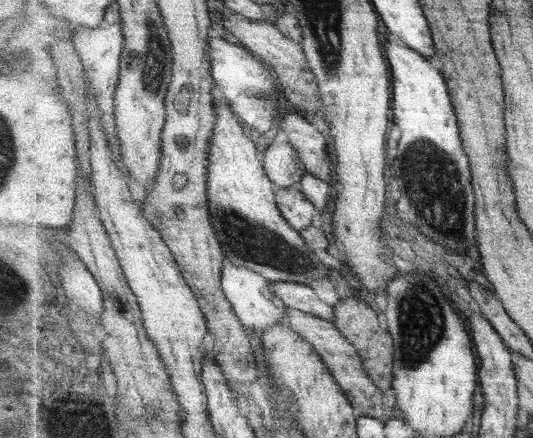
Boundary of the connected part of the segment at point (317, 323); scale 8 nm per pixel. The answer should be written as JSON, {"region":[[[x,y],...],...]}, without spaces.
{"region":[[[287,307],[286,316],[289,319],[291,328],[304,338],[304,340],[308,341],[314,347],[314,350],[323,358],[324,364],[334,374],[336,382],[339,383],[344,394],[347,394],[347,397],[351,399],[352,406],[360,414],[376,417],[382,419],[384,422],[392,420],[392,418],[400,418],[401,413],[399,412],[399,408],[384,406],[384,400],[382,400],[384,394],[382,394],[380,387],[375,385],[371,375],[367,373],[366,366],[363,365],[362,354],[348,341],[348,338],[343,335],[338,326],[328,319],[323,319],[292,307]]]}

